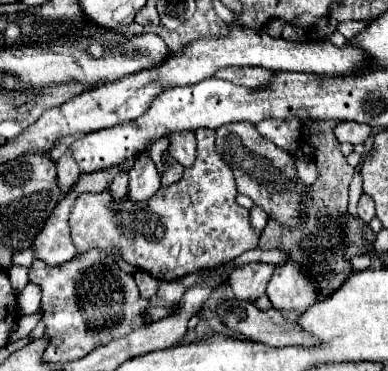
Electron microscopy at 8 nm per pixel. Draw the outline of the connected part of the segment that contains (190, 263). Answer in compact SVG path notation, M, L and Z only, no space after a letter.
M199 128L195 130L195 136L197 136L197 162L189 170L185 170L181 182L169 188L159 188L157 194L149 198L149 202L137 206L127 200L123 202L123 206L119 206L117 212L113 212L115 208L109 208L111 206L109 190L101 194L81 194L81 198L77 198L71 210L71 220L69 220L73 244L77 246L77 250L85 252L89 248L103 248L107 250L107 254L113 254L111 246L117 244L123 252L123 258L129 264L149 272L157 280L171 282L191 272L199 272L203 268L215 268L217 264L229 262L231 258L239 256L245 250L257 248L259 232L249 222L249 210L237 206L235 202L237 188L235 188L233 172L227 166L227 162L221 158L221 154L215 150L215 130Z

